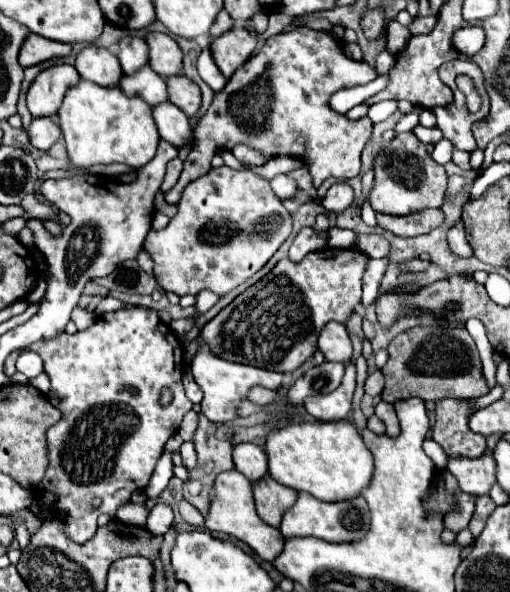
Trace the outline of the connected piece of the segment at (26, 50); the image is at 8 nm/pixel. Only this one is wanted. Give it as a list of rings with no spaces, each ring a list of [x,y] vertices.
[[[30,34],[30,38],[26,38],[22,52],[20,52],[20,66],[30,68],[30,66],[46,62],[50,58],[68,56],[70,52],[72,52],[70,44],[62,44],[62,42],[54,42],[44,36],[38,36],[38,34]]]

